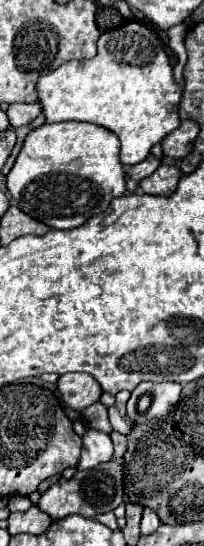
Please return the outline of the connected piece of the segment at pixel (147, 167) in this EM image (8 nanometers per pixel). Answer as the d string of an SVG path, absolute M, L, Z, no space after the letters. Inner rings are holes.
M149 154L143 162L139 162L139 164L131 166L131 168L127 168L127 190L129 190L129 192L135 192L139 180L151 176L151 174L157 170L159 164L161 164L161 158L155 158L153 154Z

